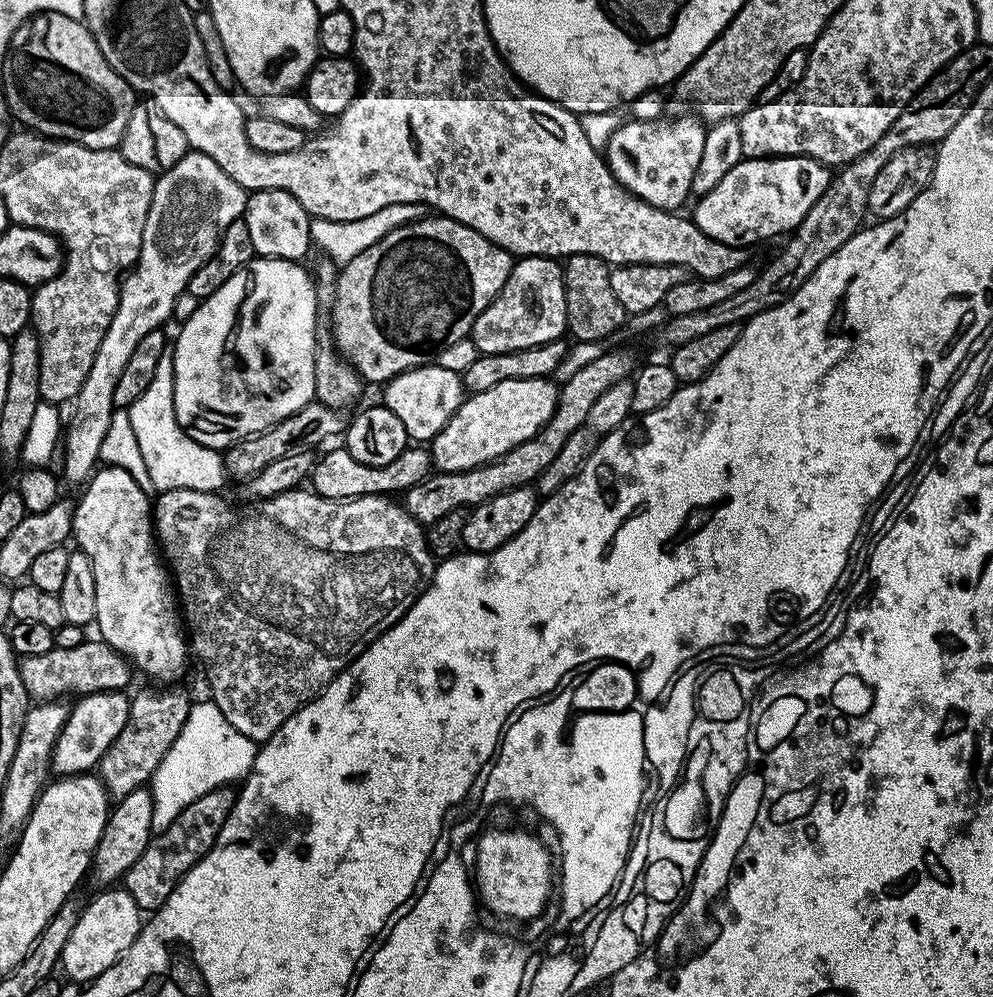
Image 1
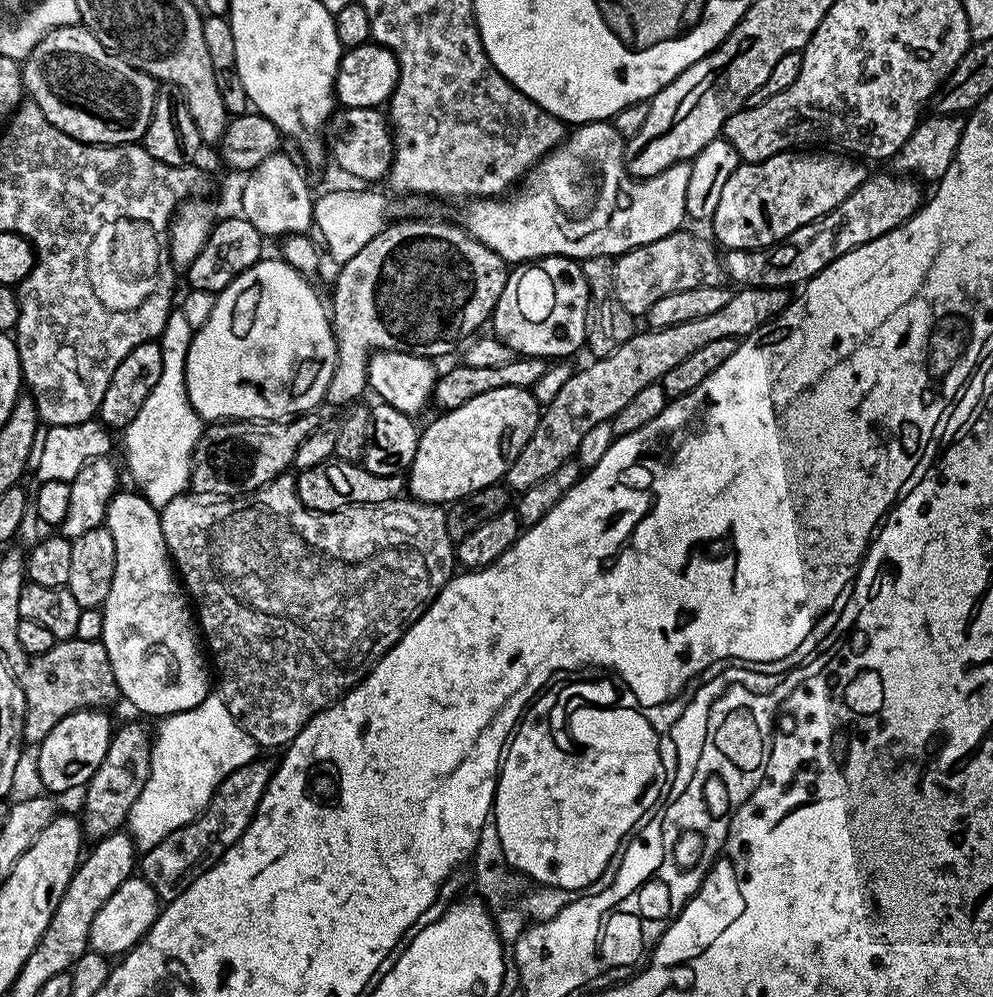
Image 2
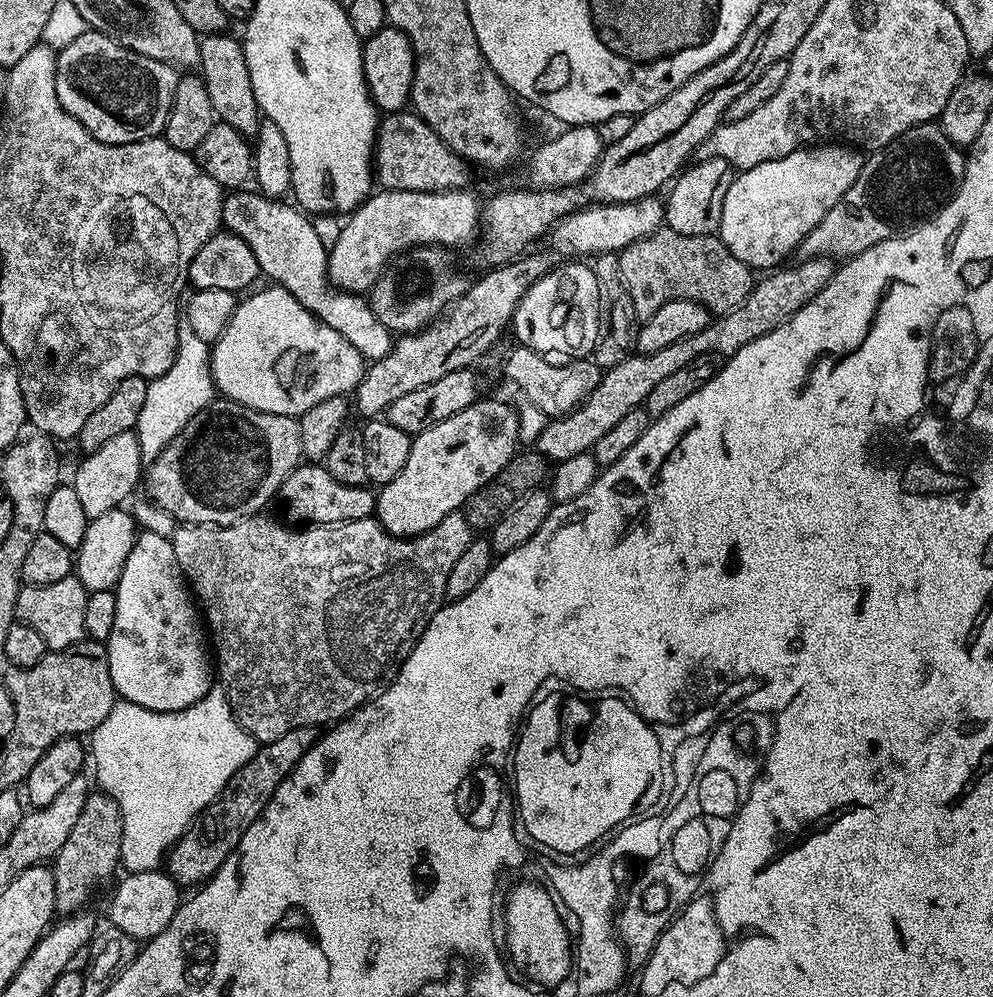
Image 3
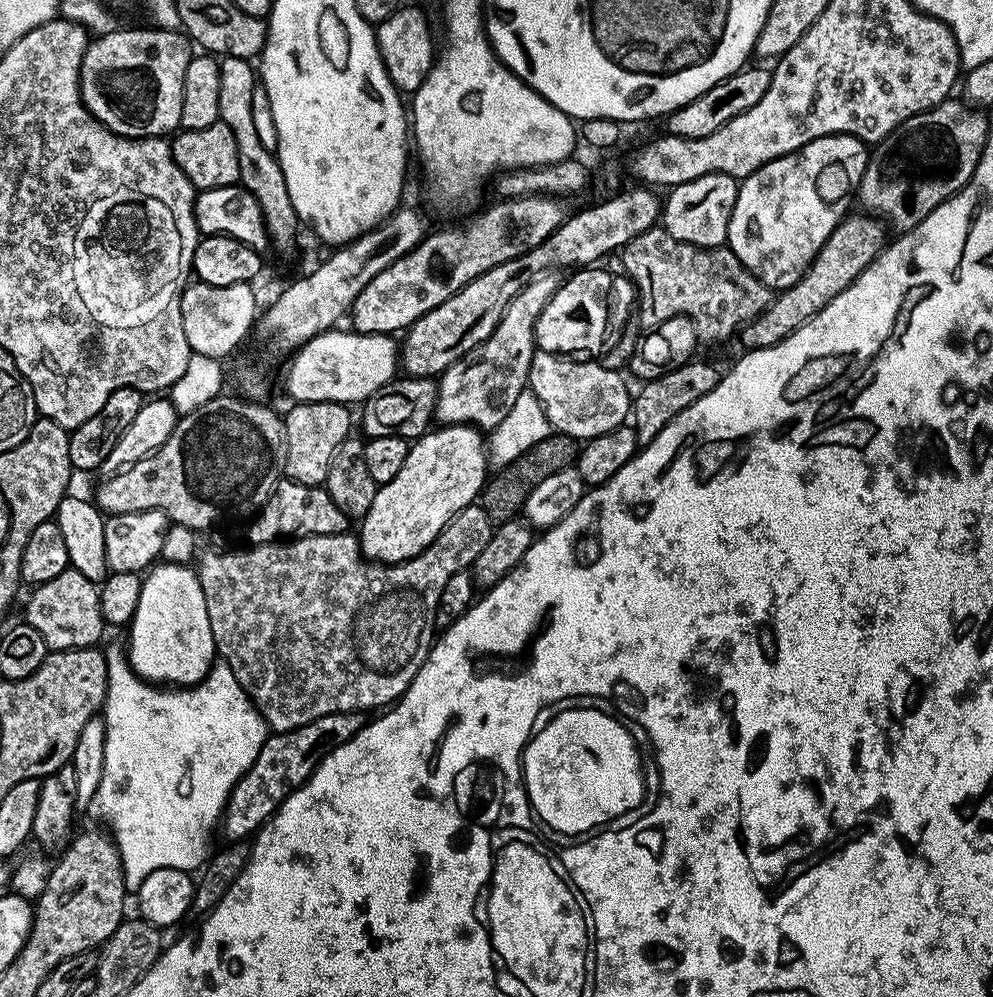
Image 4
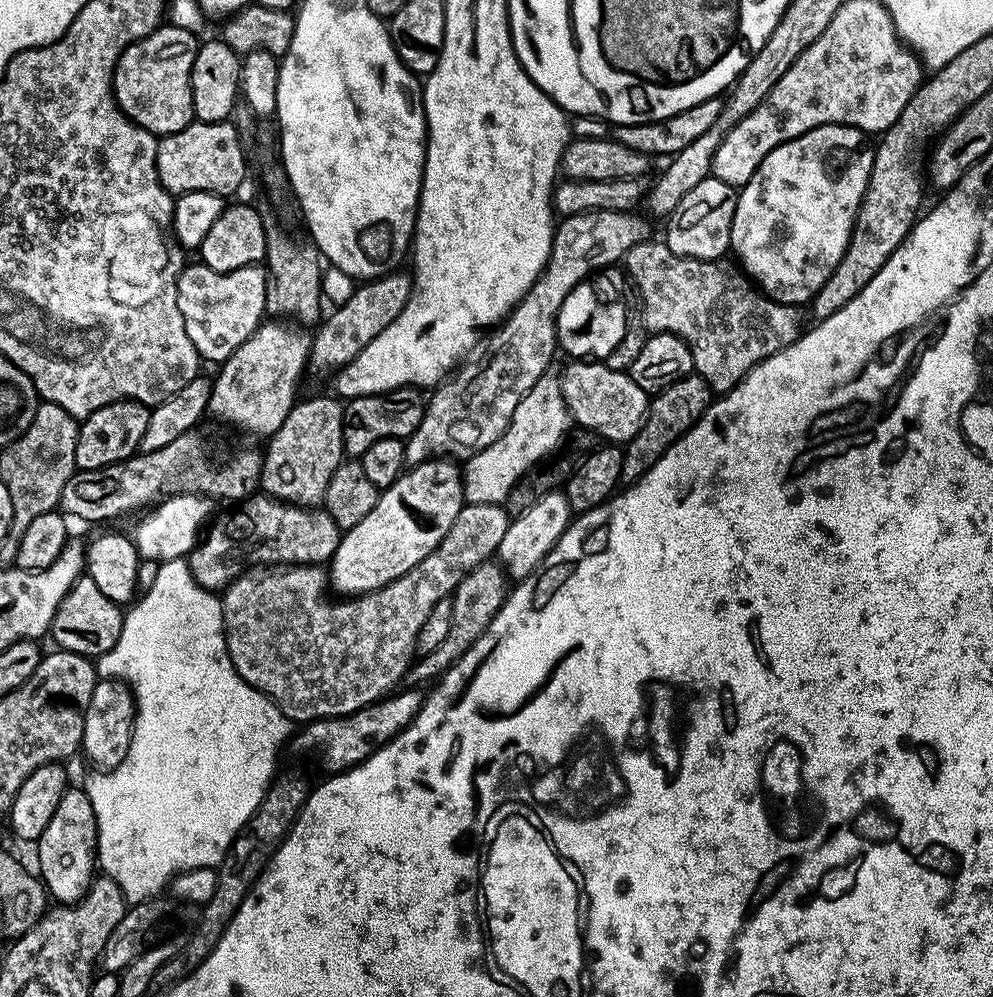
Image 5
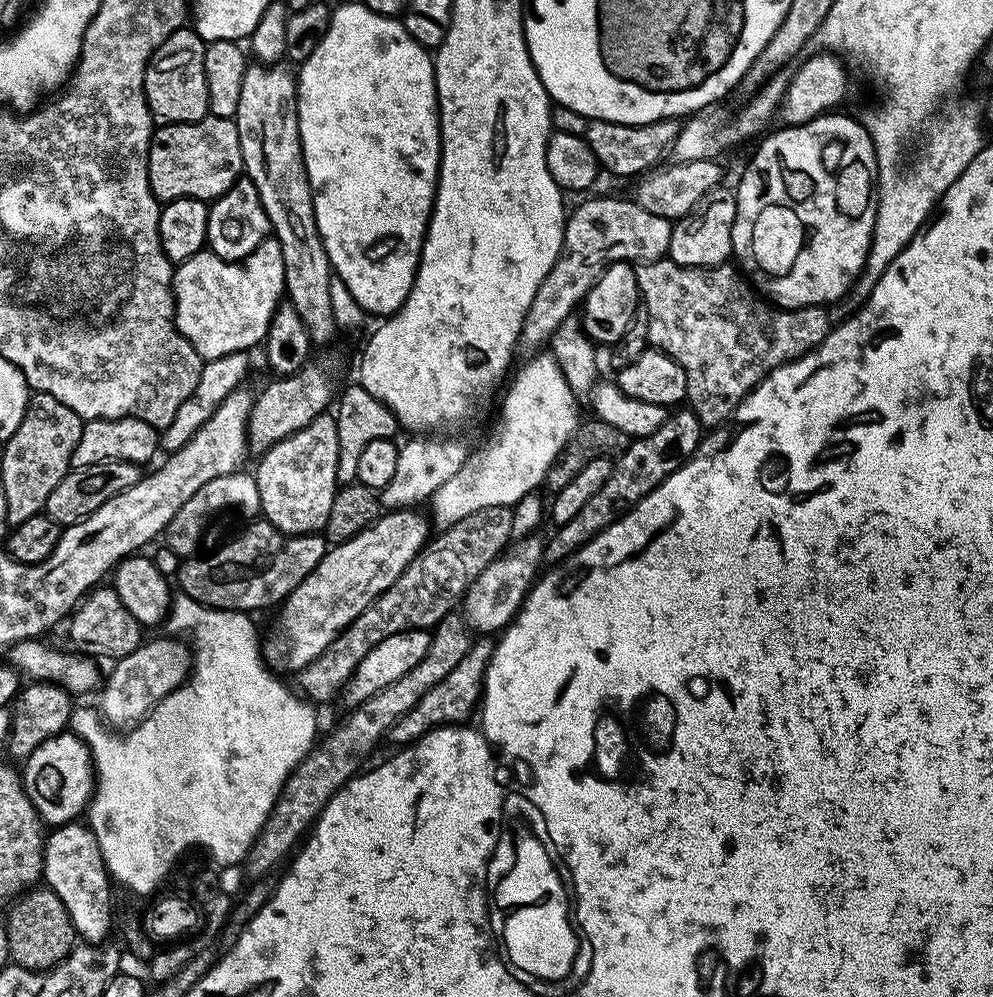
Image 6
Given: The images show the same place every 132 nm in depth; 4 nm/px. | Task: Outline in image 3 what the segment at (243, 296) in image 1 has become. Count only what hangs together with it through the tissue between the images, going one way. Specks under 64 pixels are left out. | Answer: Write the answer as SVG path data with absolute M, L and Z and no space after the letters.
M279 286L268 287L272 288L253 291L248 294L253 296L245 295L237 303L226 330L222 330L220 337L211 345L212 383L215 391L221 397L245 404L254 410L297 418L310 410L310 406L326 398L351 393L365 374L364 357L358 350L354 350L354 346L350 346L350 342L346 342L346 338L342 338L342 334L338 334L338 330L330 330L330 326L306 311L298 298L294 298L294 294Z

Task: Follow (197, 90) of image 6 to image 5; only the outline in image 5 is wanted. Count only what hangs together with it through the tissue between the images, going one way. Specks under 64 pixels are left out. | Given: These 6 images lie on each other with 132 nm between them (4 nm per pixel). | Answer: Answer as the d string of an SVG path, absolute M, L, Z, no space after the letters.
M169 23L156 28L138 42L128 44L118 58L112 75L112 93L116 95L116 105L138 126L142 126L153 136L169 136L193 123L192 95L190 94L190 74L198 47L198 36L190 30L180 29Z

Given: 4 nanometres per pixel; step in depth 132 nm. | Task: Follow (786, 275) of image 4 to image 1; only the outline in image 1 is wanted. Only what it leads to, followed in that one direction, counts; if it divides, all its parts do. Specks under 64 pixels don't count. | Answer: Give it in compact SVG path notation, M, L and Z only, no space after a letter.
M774 156L740 161L714 190L695 201L698 230L718 242L744 248L771 236L791 233L810 214L810 206L822 198L833 173L808 156Z

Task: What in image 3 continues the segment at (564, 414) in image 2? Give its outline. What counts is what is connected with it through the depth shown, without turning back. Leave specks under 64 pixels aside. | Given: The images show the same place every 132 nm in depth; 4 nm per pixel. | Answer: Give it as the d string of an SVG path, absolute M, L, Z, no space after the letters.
M830 256L813 260L801 259L799 263L789 263L761 275L764 277L761 280L759 277L753 283L746 302L742 302L742 306L734 310L717 315L706 326L706 330L698 330L698 334L690 334L690 338L674 342L662 350L633 354L618 362L618 366L607 369L601 375L598 386L594 386L591 394L577 408L547 421L534 443L535 451L540 452L549 462L559 462L574 458L574 454L591 452L598 438L603 438L624 415L630 414L630 410L641 407L647 401L650 390L654 390L658 382L675 374L682 366L687 366L692 359L698 358L698 354L718 354L725 358L733 356L738 350L742 350L742 346L750 346L750 342L785 324L831 282L837 269Z

